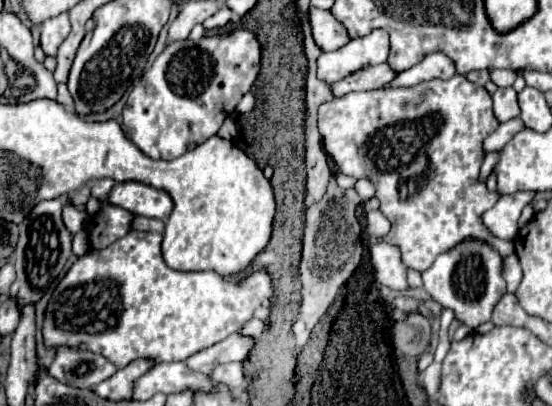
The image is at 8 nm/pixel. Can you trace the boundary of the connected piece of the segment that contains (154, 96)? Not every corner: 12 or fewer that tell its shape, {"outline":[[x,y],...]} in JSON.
{"outline":[[237,29],[175,41],[133,87],[123,131],[151,159],[213,137],[261,47]]}

